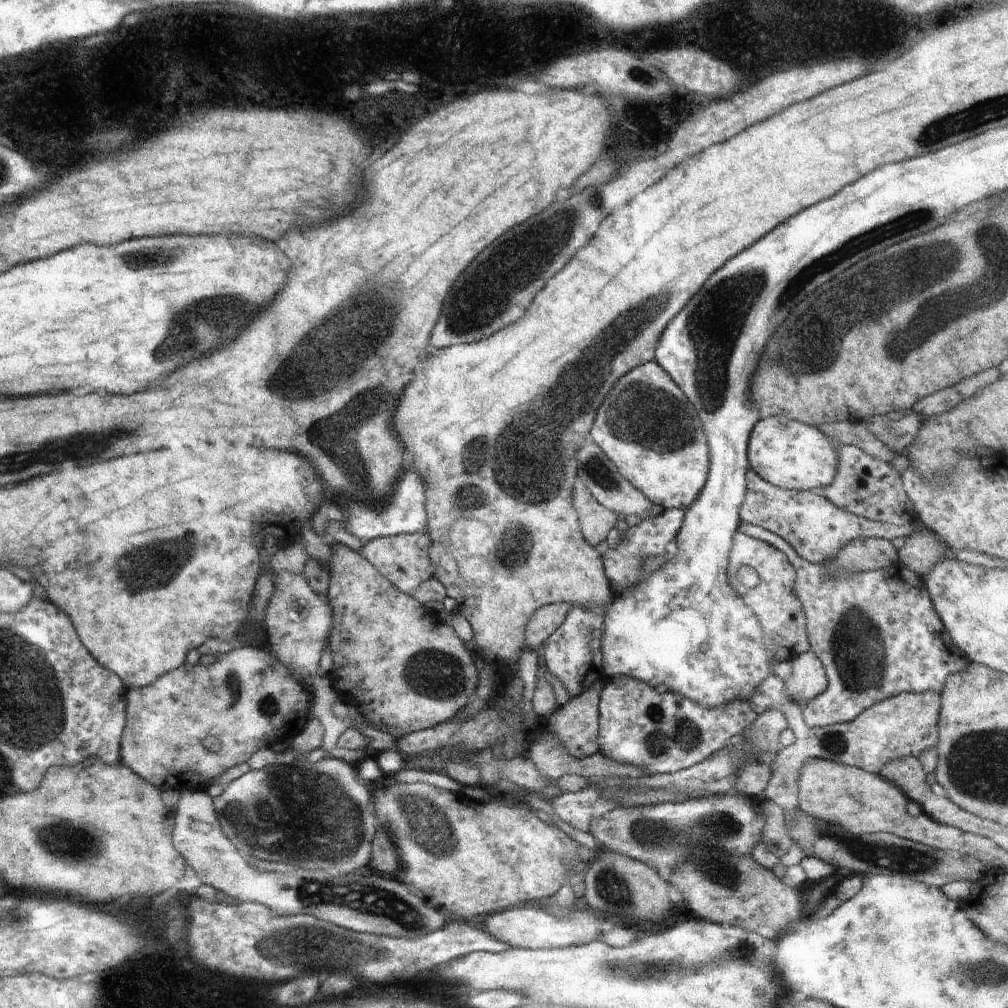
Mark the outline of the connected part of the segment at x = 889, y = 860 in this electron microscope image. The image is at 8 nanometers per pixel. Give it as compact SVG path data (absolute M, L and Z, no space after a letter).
M798 812L797 821L792 824L783 816L784 828L788 838L794 844L798 844L808 857L814 857L826 864L832 864L839 872L842 868L849 870L851 874L862 876L880 874L895 875L904 879L922 882L928 886L939 889L954 881L978 881L987 866L984 866L974 857L967 857L956 852L944 852L936 850L892 833L865 833L850 834L848 830L816 820L804 812Z

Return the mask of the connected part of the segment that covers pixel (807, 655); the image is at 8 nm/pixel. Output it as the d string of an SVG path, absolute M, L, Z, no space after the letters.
M811 651L801 653L792 660L792 674L784 682L790 698L804 706L808 700L822 694L828 686L826 670Z

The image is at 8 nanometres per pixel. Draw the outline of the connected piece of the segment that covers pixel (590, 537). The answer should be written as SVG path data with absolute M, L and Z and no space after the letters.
M580 479L574 483L573 496L582 536L588 545L598 546L615 526L617 515L600 505Z

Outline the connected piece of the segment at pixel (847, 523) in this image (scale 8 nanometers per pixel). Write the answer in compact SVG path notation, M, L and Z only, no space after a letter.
M752 468L748 469L746 478L747 490L744 504L740 506L740 520L776 534L788 542L800 558L810 563L828 562L830 556L834 558L842 546L854 540L882 538L891 542L898 537L910 538L912 534L916 534L916 530L922 530L923 523L918 519L900 526L877 522L834 506L819 491L796 491L774 486L760 478Z

